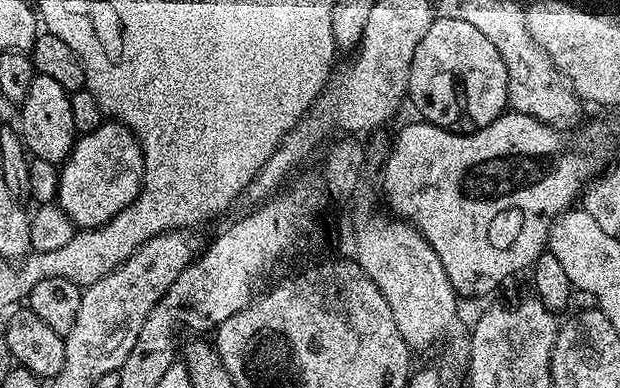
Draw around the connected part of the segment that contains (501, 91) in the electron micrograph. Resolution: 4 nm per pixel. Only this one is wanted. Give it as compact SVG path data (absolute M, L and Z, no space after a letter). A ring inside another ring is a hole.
M458 18L433 19L414 50L408 100L427 123L439 128L456 130L463 120L469 120L473 129L484 128L508 108L506 62L476 27L458 22Z

